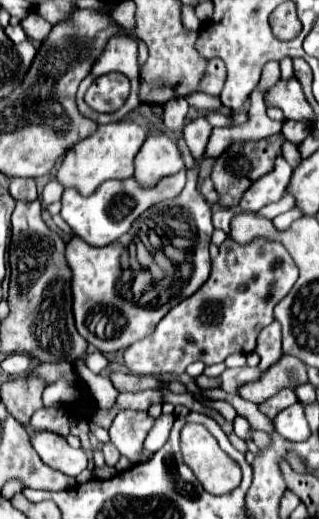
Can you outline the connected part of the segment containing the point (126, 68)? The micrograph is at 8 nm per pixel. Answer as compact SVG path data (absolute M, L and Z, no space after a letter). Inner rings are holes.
M114 35L112 39L108 39L106 47L104 47L104 53L98 57L98 61L92 65L88 77L80 83L80 89L78 89L78 109L82 115L90 117L92 121L96 123L112 123L112 121L120 121L126 113L130 113L132 109L140 107L140 97L138 97L138 91L140 91L140 75L138 75L138 47L132 39L128 37L122 37L122 35ZM110 71L120 71L124 73L130 83L132 83L132 91L130 91L130 97L126 101L126 105L114 113L96 113L96 111L90 111L88 105L84 103L84 93L86 89L92 85L92 81L98 77L98 75L104 75L104 73L110 73Z

